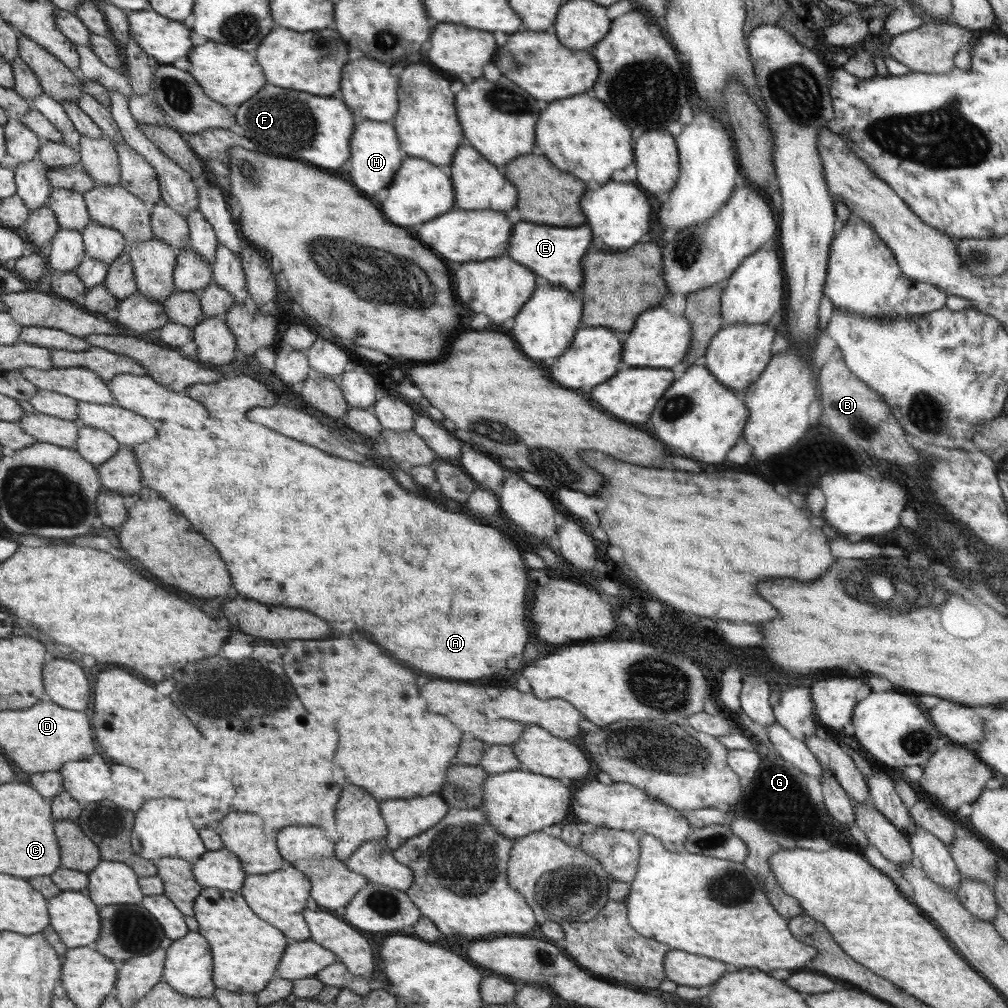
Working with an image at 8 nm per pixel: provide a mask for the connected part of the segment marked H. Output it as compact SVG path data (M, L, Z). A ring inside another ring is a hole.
M359 120L351 138L350 180L354 182L354 186L358 186L358 190L362 190L362 194L374 196L382 188L389 188L406 157L394 125Z

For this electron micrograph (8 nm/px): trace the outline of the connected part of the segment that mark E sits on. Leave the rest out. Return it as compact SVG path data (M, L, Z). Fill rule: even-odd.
M518 222L518 230L514 230L514 246L509 246L506 254L510 258L522 262L538 279L545 279L554 286L562 286L566 290L580 295L582 286L582 266L580 260L592 248L592 234L588 226L580 228L558 228L558 226L544 226L532 222Z

